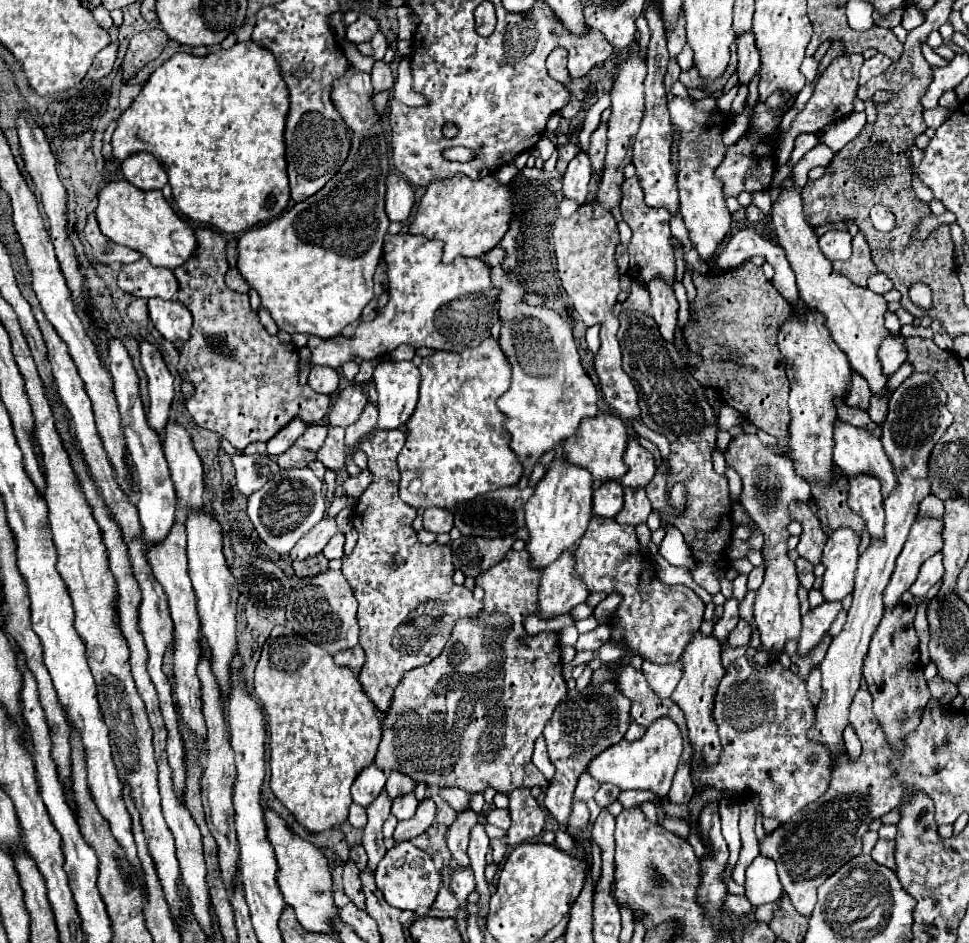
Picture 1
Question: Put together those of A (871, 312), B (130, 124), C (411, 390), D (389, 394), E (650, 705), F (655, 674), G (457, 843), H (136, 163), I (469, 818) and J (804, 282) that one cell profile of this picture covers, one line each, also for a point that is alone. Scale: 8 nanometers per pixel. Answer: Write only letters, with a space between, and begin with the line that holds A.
A J
B
C D
E
F
G I
H

